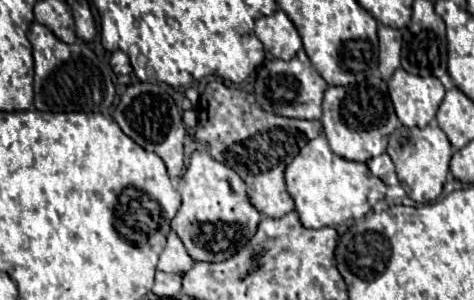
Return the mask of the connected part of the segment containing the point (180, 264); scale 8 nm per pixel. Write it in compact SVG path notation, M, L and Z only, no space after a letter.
M176 232L168 234L168 244L160 254L158 270L162 272L174 272L174 274L186 274L194 266L194 260L188 256L182 240L178 238Z

